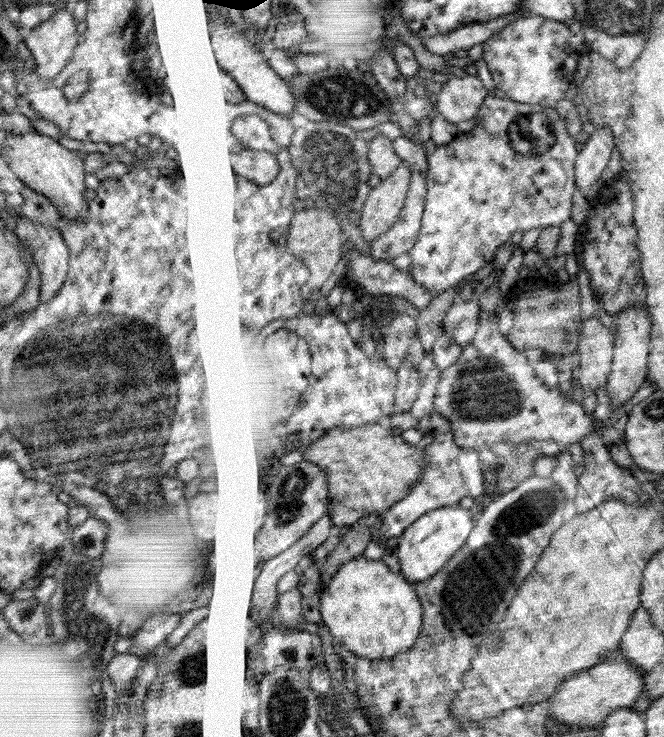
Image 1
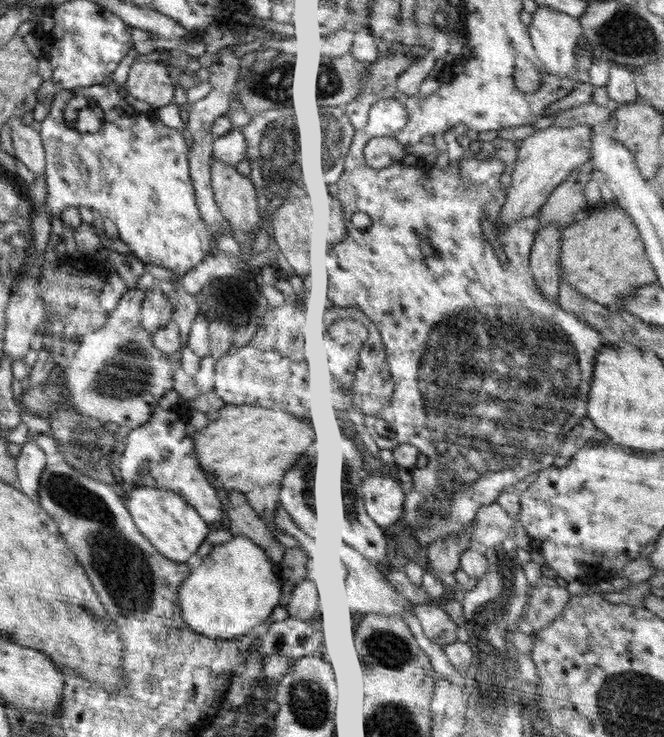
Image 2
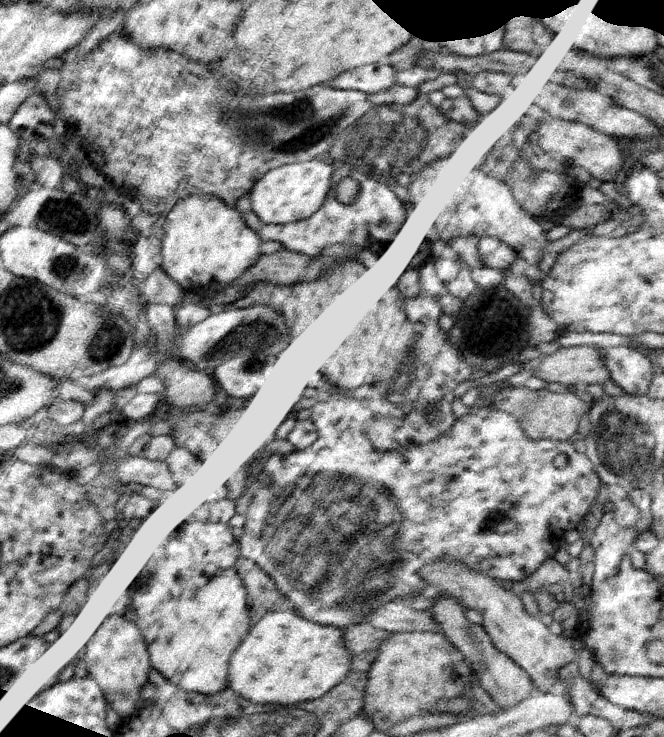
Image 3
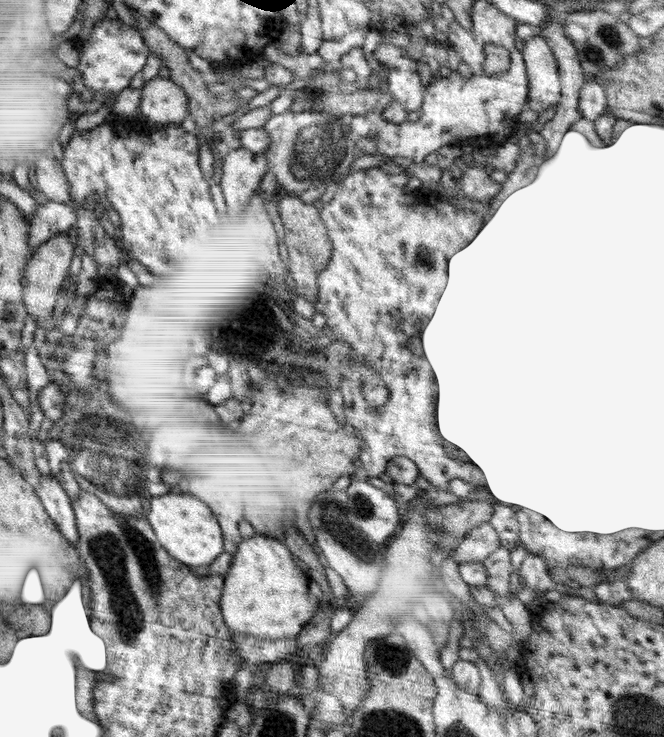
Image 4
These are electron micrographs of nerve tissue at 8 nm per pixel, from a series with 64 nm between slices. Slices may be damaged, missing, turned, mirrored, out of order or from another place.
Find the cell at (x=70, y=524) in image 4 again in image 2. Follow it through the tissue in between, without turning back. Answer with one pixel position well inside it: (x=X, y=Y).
(x=30, y=465)

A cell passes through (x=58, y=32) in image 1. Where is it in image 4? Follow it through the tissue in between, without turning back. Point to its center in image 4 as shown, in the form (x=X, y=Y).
(x=544, y=82)

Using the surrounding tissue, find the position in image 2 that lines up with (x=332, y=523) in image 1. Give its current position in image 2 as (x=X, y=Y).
(x=271, y=509)

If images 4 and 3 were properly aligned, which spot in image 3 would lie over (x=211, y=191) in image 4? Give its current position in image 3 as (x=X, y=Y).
(x=619, y=334)

